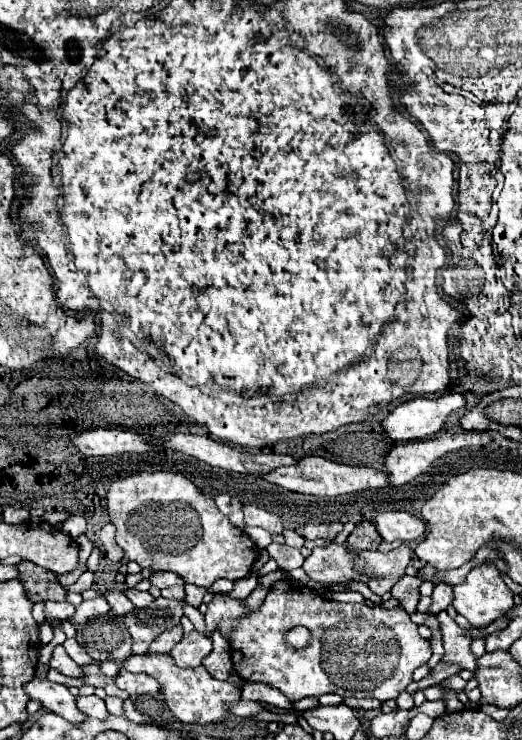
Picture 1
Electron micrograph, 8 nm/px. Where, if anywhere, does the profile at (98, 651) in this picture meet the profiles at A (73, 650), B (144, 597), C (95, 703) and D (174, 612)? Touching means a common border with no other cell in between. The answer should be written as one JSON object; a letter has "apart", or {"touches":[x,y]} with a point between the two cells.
{"A":{"touches":[85,650]},"B":"apart","C":"apart","D":{"touches":[130,634]}}

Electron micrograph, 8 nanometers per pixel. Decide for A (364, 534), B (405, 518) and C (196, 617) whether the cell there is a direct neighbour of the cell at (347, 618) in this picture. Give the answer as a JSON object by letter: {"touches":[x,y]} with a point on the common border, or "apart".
{"A":"apart","B":"apart","C":{"touches":[204,623]}}

